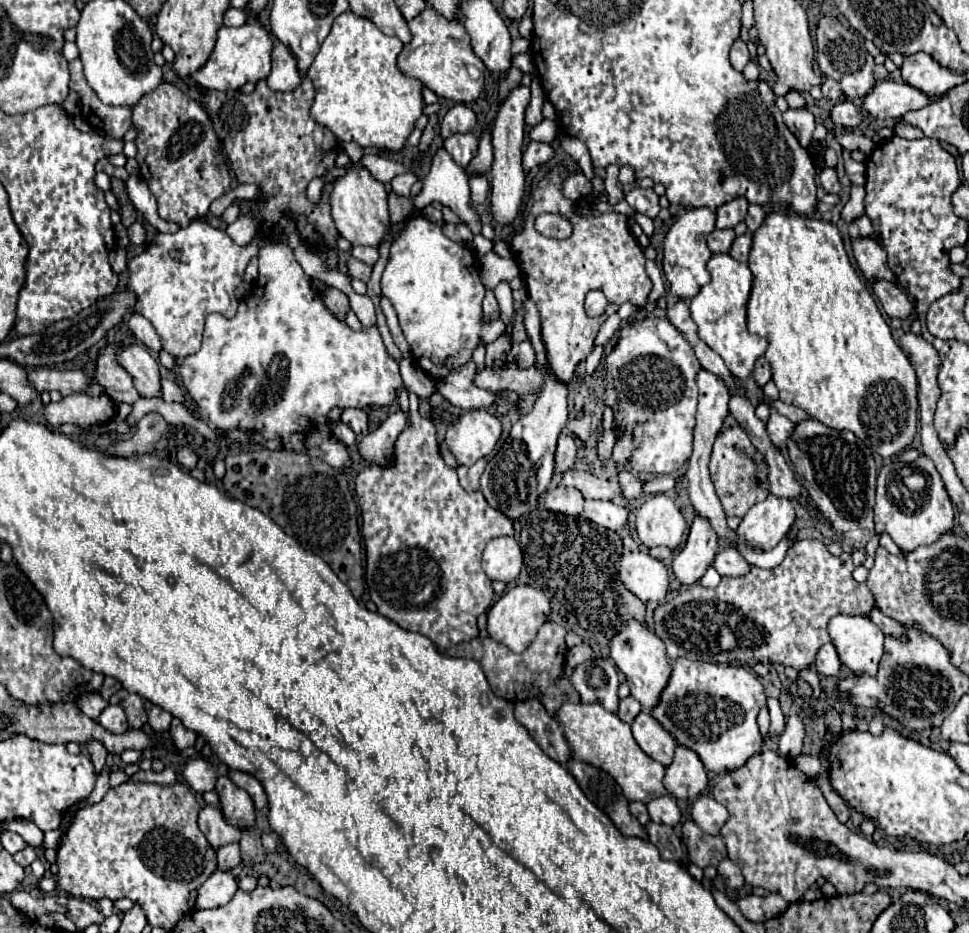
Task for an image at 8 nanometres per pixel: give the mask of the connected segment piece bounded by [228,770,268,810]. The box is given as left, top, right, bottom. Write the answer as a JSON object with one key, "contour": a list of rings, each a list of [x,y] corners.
{"contour":[[[230,770],[230,772],[228,772],[228,778],[232,778],[232,782],[234,782],[236,786],[244,788],[244,790],[252,796],[252,800],[254,800],[254,804],[256,804],[256,810],[260,810],[260,808],[264,808],[264,806],[268,804],[266,792],[264,792],[262,784],[260,784],[252,774],[246,774],[246,772],[240,772],[240,770]]]}

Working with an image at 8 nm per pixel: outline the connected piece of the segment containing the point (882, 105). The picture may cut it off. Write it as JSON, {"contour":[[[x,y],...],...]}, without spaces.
{"contour":[[[884,80],[884,82],[876,84],[876,86],[864,96],[864,100],[862,100],[862,110],[864,110],[866,114],[870,114],[872,118],[876,118],[876,120],[900,120],[906,112],[924,108],[924,106],[928,106],[932,100],[936,100],[936,98],[926,96],[924,92],[912,88],[912,86],[906,84],[906,82]]]}

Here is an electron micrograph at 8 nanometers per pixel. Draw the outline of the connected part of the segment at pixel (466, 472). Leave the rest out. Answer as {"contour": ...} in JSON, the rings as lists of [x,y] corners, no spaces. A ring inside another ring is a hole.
{"contour":[[[486,458],[479,459],[476,464],[472,466],[458,466],[458,478],[460,478],[460,484],[464,490],[468,492],[474,492],[480,488],[480,474],[483,473],[487,465]]]}

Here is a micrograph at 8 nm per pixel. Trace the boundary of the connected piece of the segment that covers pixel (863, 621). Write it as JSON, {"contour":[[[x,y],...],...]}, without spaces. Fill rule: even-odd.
{"contour":[[[836,614],[828,622],[828,634],[842,664],[856,674],[876,674],[884,652],[884,634],[870,618]]]}

